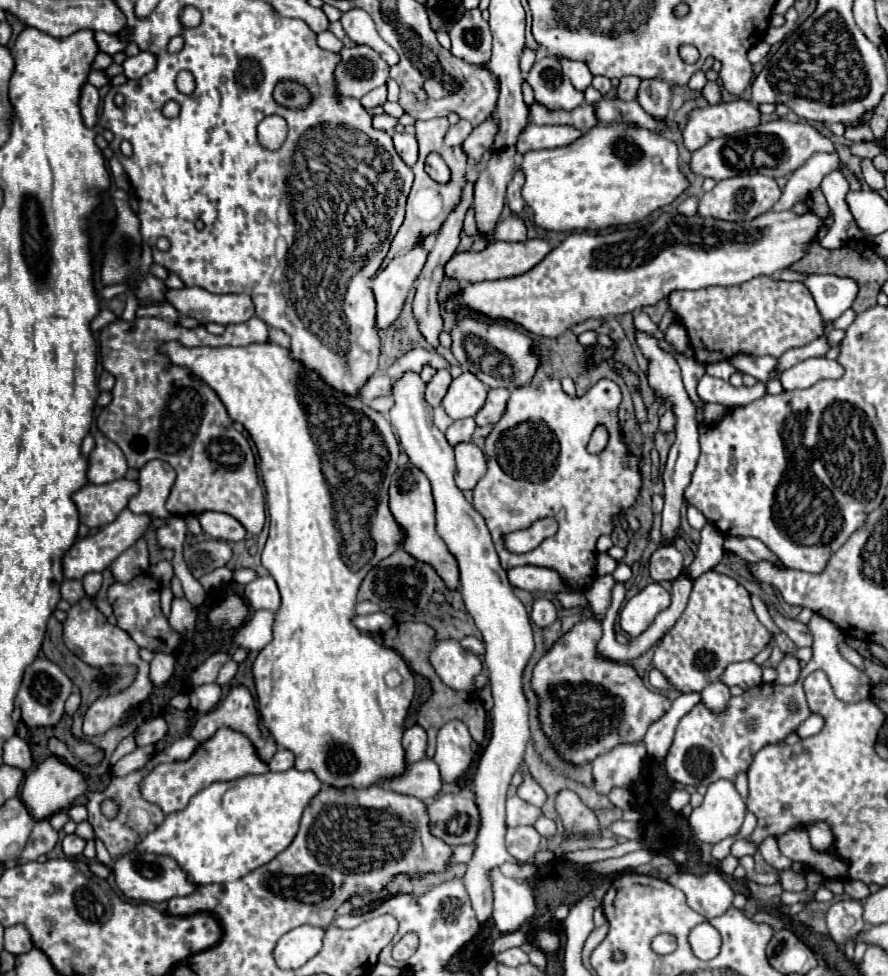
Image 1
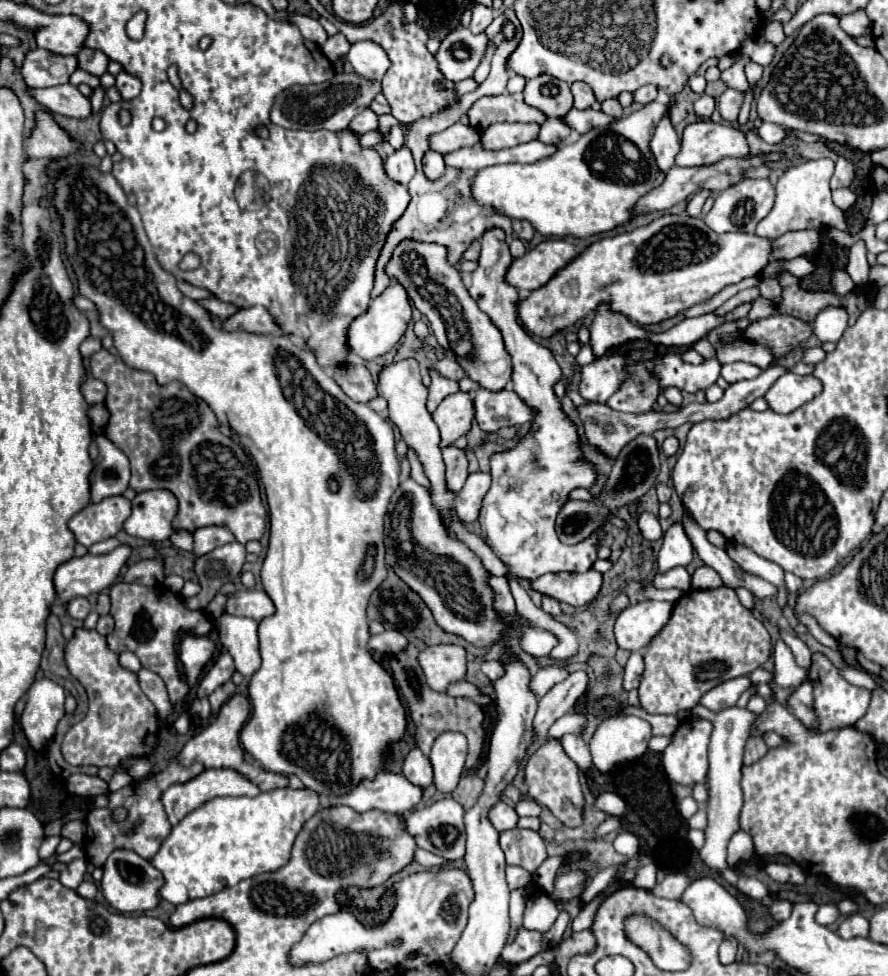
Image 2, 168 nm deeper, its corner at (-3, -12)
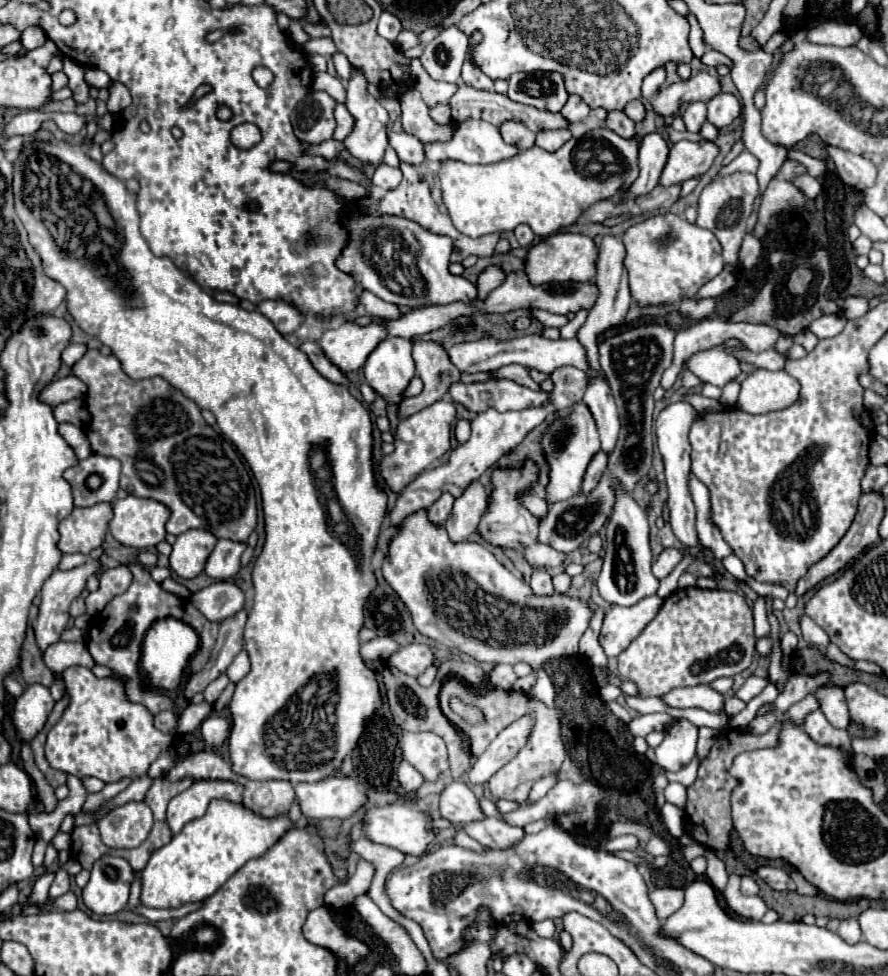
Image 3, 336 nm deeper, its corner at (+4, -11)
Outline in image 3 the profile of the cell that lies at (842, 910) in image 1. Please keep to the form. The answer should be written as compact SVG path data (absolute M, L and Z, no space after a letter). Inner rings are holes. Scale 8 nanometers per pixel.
M849 918L849 920L841 920L841 928L837 932L847 944L857 944L861 940L861 928L857 924L855 918Z

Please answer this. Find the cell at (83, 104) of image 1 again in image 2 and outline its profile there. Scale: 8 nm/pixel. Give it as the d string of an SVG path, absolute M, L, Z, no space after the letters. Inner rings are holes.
M58 85L50 89L28 89L28 93L52 113L72 119L88 119L92 115L90 99L84 97L74 85Z

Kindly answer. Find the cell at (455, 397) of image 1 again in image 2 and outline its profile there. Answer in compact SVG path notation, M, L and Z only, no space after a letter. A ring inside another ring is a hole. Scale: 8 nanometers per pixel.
M458 391L452 397L446 397L436 413L432 413L436 425L440 427L442 445L452 445L460 435L466 435L470 431L474 415L476 409L470 393Z

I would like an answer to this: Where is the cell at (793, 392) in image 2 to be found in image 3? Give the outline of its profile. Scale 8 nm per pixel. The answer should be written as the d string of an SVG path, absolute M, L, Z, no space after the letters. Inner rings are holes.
M755 370L745 380L741 380L741 392L737 398L737 408L749 414L765 414L771 410L787 408L797 402L799 384L785 370Z

